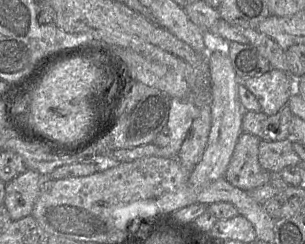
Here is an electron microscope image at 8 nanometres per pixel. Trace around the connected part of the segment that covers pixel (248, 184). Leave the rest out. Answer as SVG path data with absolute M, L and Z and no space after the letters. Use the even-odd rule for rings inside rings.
M242 132L235 145L224 178L234 187L250 191L266 184L271 173L258 161L260 139Z

